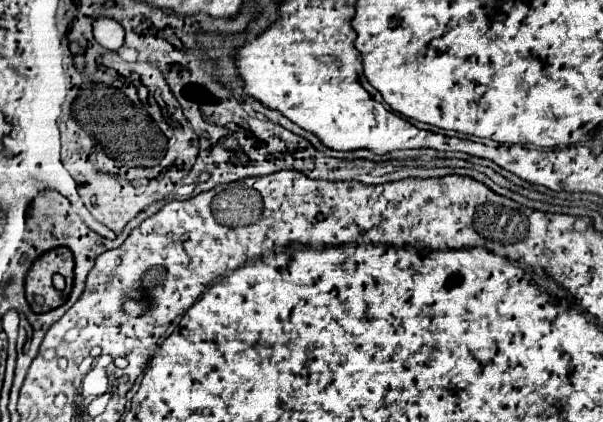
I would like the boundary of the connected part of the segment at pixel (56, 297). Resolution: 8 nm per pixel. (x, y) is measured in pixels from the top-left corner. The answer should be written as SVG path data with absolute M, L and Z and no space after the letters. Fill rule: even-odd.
M66 246L52 248L38 256L26 276L26 300L34 312L48 312L62 306L72 290L74 258ZM62 274L66 288L60 292L52 286L52 276Z

